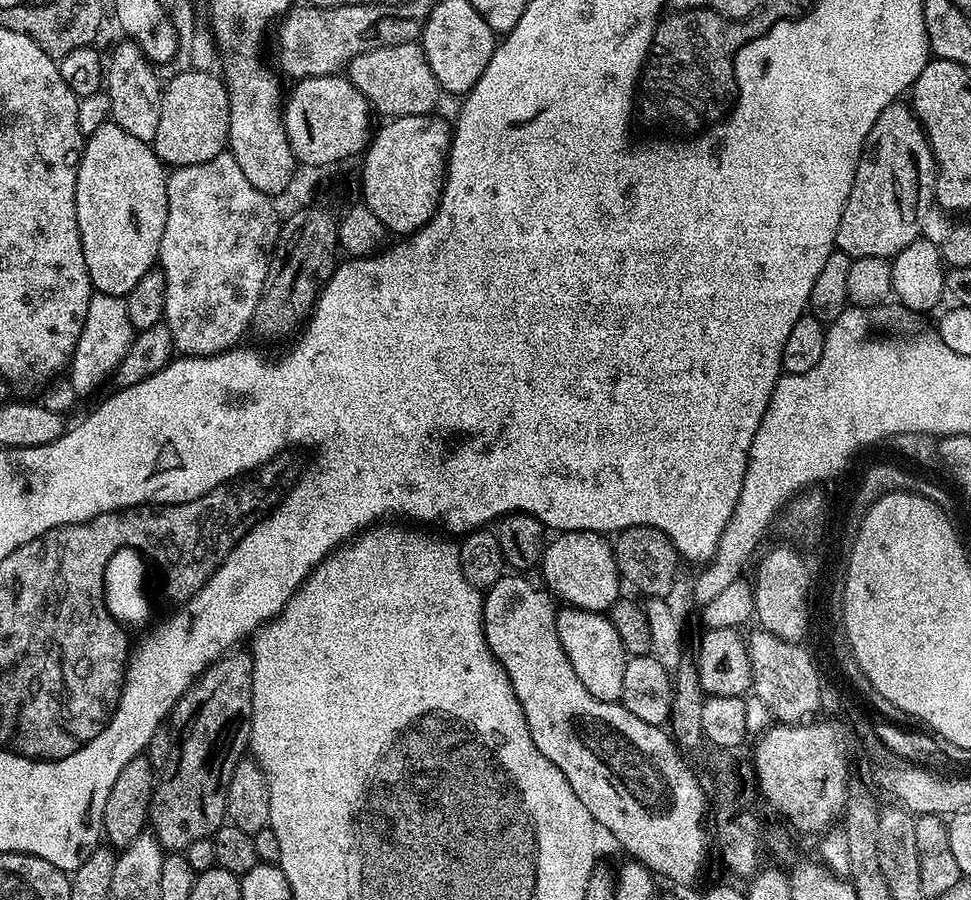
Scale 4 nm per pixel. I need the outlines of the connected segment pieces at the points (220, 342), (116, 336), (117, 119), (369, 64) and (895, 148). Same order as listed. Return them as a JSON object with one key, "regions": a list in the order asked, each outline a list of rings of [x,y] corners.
{"regions":[[[[225,150],[219,152],[210,162],[202,162],[198,166],[177,168],[168,176],[168,209],[166,210],[166,230],[162,230],[162,246],[158,261],[159,271],[164,273],[166,282],[166,306],[164,307],[163,323],[168,325],[172,342],[177,353],[186,356],[213,356],[227,348],[237,347],[244,336],[244,331],[250,328],[252,315],[258,304],[258,298],[264,289],[268,277],[268,266],[272,263],[272,253],[276,250],[276,240],[280,237],[281,221],[276,220],[276,212],[272,209],[273,201],[254,186],[250,186],[246,174],[242,174],[242,166]]],[[[93,291],[90,306],[86,310],[86,322],[82,326],[82,334],[70,361],[73,390],[92,392],[107,376],[109,379],[115,373],[126,350],[132,345],[133,335],[134,329],[126,314],[125,297]]],[[[123,39],[115,46],[105,69],[105,93],[108,92],[108,106],[111,121],[126,130],[139,141],[151,143],[157,134],[161,117],[162,82],[159,81],[155,67],[143,54],[143,50],[131,39]]],[[[416,42],[387,44],[366,54],[358,54],[346,65],[346,75],[367,98],[369,105],[377,113],[380,111],[384,118],[427,116],[435,109],[432,107],[436,99],[442,96],[434,78],[434,70],[430,70],[430,62],[426,62],[424,49]]],[[[897,102],[886,106],[878,116],[878,122],[868,135],[868,143],[864,146],[864,155],[860,157],[860,165],[854,178],[854,186],[850,190],[850,198],[846,202],[846,210],[842,214],[842,222],[838,226],[836,247],[850,257],[891,258],[897,256],[910,242],[921,239],[920,227],[924,224],[924,215],[928,207],[933,207],[936,191],[936,160],[932,156],[932,148],[928,145],[928,135],[916,113],[907,103]]]]}

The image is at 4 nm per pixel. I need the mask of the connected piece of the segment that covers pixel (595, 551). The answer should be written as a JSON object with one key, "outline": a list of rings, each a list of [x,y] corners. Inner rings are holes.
{"outline":[[[562,532],[547,541],[542,569],[547,591],[564,599],[565,605],[607,613],[621,599],[622,581],[616,565],[613,541],[599,532]]]}

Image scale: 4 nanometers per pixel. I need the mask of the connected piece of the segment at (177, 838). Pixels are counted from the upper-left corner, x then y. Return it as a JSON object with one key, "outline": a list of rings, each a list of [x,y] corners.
{"outline":[[[248,650],[240,651],[225,652],[215,660],[197,680],[193,680],[184,697],[172,709],[170,756],[159,773],[150,805],[151,831],[169,853],[183,853],[190,842],[209,839],[225,823],[230,778],[245,755],[252,734],[252,654]]]}

